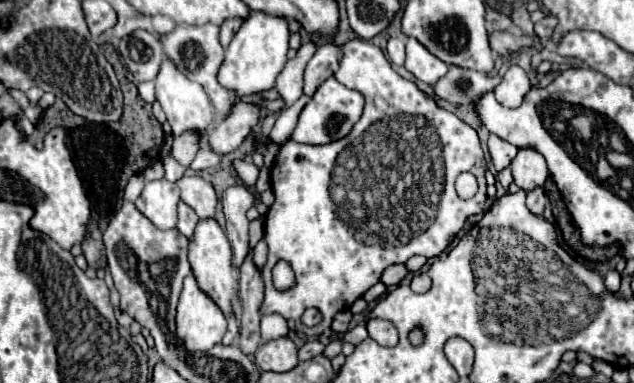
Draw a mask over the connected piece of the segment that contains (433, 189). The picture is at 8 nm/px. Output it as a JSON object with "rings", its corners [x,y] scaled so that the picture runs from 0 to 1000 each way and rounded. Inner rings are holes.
{"rings":[[[568,99],[546,110],[539,120],[530,209],[546,230],[565,235],[577,256],[571,308],[555,334],[552,355],[530,366],[527,376],[489,381],[464,366],[448,371],[426,444],[435,527],[426,538],[416,580],[423,684],[413,695],[420,773],[410,799],[410,820],[442,820],[451,836],[461,830],[467,841],[467,862],[486,883],[502,883],[521,862],[527,825],[549,809],[568,773],[574,773],[574,762],[599,731],[612,695],[644,684],[653,663],[666,663],[672,674],[697,663],[713,621],[729,601],[735,574],[757,559],[767,533],[767,423],[754,350],[719,298],[694,282],[688,261],[662,235],[650,209],[621,188],[596,120]],[[726,449],[744,449],[754,465],[754,501],[741,522],[726,522],[716,496],[716,470]],[[442,679],[454,684],[467,721],[464,747],[454,757],[438,757],[429,742],[429,700]],[[486,799],[508,809],[508,846],[483,856],[473,841],[473,825]]]}

